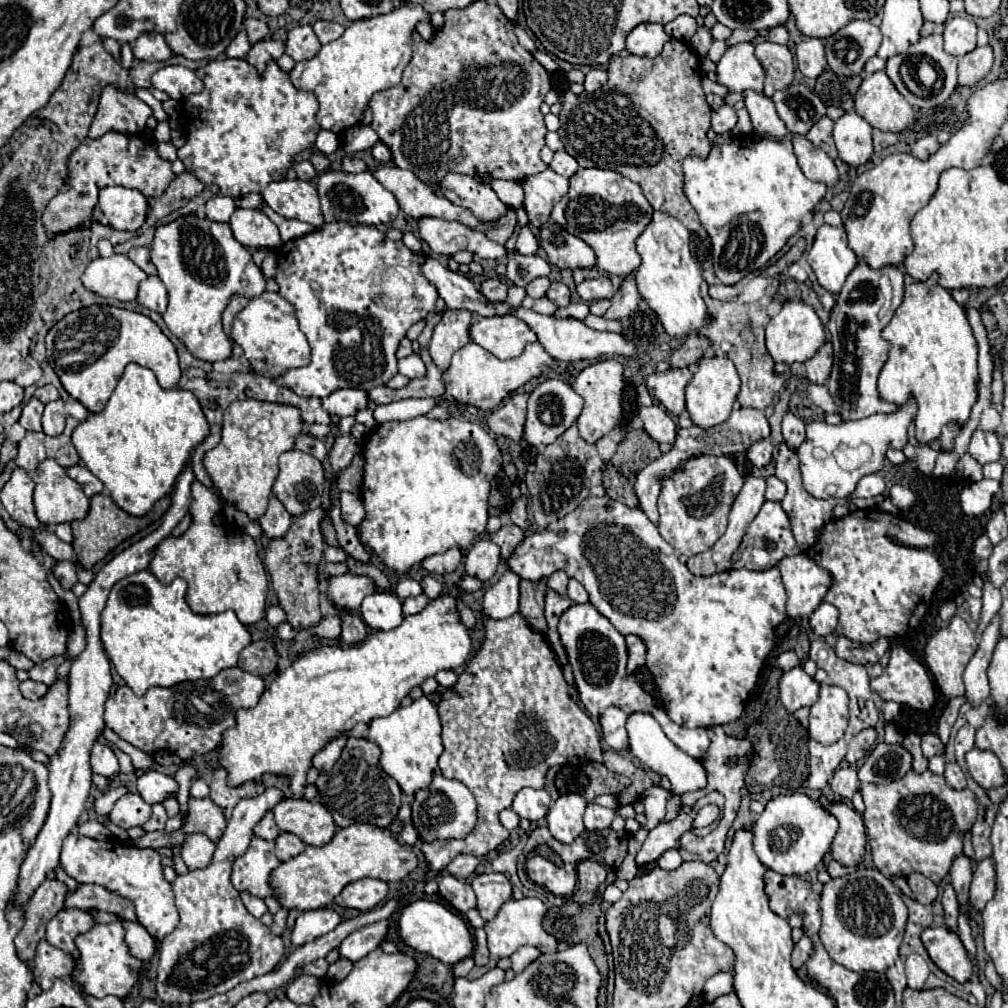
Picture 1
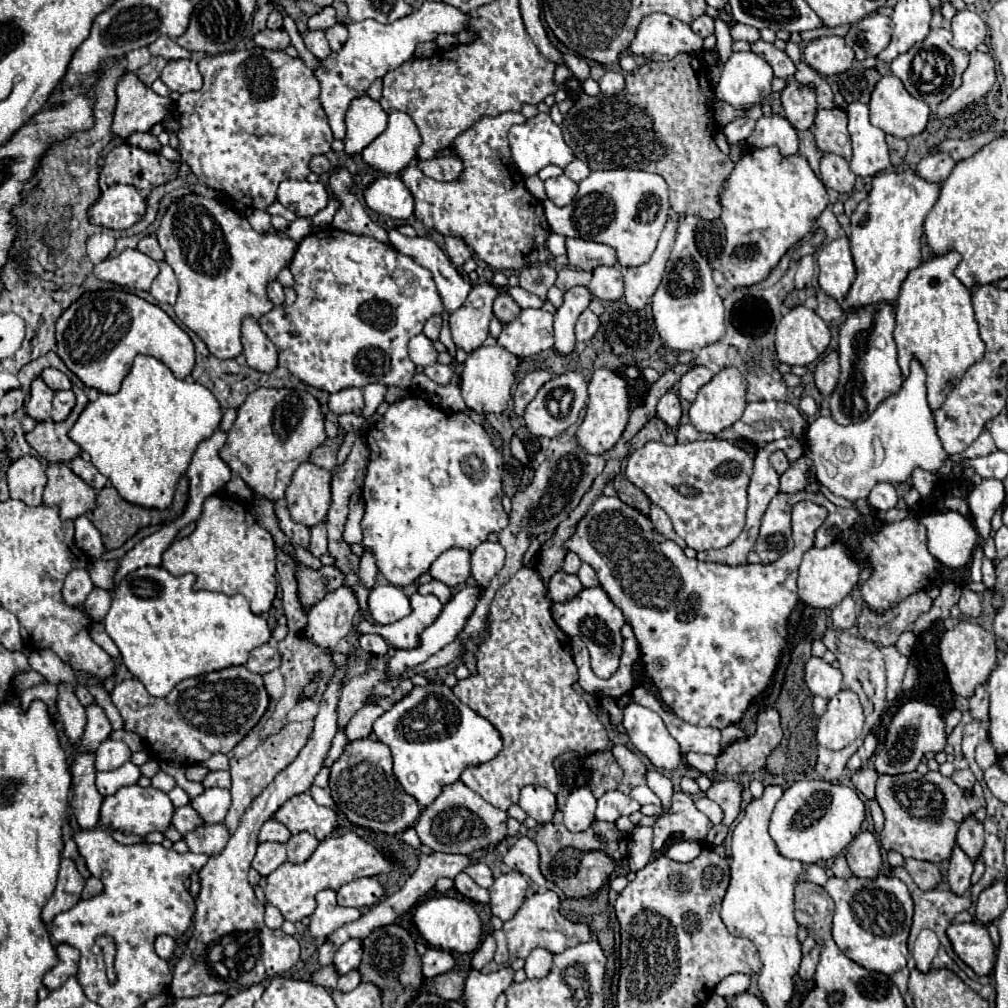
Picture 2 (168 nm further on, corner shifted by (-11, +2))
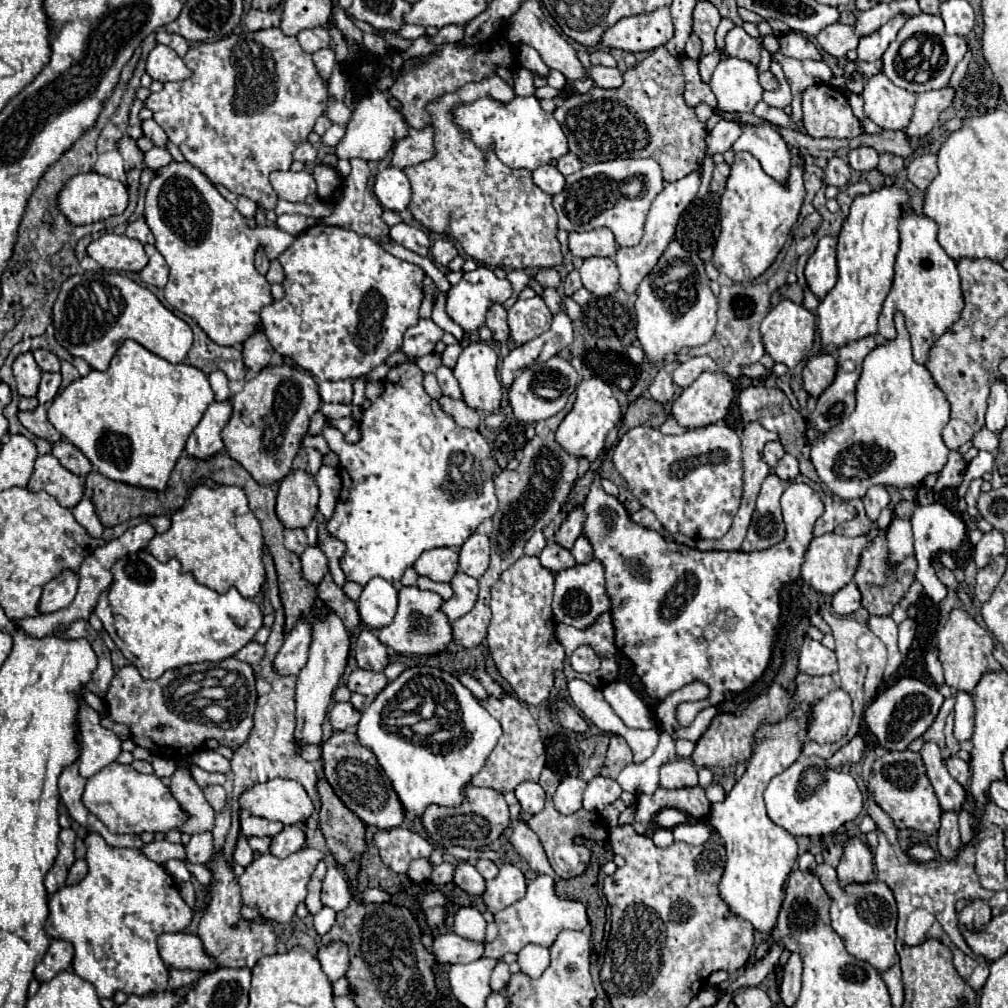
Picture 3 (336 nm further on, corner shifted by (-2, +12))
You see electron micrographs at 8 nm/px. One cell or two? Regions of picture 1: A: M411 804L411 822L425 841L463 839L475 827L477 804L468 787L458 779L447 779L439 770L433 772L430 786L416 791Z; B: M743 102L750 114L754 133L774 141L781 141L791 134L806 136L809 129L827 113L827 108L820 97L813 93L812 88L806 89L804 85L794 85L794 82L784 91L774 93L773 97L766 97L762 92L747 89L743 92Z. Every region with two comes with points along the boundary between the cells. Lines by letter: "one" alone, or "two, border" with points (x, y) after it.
A: one
B: two, border (771, 97), (777, 115), (789, 134)

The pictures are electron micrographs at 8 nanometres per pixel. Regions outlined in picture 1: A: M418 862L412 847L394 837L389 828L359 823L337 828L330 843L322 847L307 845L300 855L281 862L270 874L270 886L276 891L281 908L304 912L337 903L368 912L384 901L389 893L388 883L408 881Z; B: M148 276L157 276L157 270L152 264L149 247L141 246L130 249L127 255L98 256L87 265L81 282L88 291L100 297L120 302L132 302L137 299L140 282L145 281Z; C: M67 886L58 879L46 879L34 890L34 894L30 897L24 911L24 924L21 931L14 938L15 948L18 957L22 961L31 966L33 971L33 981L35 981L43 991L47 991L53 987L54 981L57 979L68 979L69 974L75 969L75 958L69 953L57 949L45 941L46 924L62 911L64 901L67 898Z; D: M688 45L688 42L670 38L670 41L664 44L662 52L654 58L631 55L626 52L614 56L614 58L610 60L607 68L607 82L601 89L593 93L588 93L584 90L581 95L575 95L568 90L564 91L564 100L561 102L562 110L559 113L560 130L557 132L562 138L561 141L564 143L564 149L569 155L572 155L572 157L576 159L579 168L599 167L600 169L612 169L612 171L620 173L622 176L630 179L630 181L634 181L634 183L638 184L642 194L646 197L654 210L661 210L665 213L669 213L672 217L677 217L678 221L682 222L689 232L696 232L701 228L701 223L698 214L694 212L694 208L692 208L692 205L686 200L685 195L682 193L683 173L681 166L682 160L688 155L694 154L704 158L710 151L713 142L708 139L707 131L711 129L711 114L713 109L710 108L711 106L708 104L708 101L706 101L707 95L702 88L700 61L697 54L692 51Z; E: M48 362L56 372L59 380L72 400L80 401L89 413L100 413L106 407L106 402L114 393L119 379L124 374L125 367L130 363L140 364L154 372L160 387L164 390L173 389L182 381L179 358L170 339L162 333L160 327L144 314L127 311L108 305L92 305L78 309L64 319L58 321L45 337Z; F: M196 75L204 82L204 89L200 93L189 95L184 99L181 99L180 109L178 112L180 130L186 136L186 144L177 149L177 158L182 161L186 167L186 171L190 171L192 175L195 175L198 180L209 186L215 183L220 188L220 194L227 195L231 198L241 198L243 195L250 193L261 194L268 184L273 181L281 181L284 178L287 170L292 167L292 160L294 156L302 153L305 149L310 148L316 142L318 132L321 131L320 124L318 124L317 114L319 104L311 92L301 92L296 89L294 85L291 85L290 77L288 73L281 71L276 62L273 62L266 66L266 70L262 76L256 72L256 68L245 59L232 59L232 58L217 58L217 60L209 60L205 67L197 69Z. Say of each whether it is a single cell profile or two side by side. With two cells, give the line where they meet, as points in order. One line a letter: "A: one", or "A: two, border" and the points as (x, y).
A: two, border (387, 883), (379, 878), (370, 876), (359, 878), (350, 882), (334, 898), (335, 902)
B: two, border (127, 255), (137, 265), (148, 275)
C: two, border (44, 940), (42, 939), (35, 946), (33, 959), (30, 964)
D: one
E: one
F: one

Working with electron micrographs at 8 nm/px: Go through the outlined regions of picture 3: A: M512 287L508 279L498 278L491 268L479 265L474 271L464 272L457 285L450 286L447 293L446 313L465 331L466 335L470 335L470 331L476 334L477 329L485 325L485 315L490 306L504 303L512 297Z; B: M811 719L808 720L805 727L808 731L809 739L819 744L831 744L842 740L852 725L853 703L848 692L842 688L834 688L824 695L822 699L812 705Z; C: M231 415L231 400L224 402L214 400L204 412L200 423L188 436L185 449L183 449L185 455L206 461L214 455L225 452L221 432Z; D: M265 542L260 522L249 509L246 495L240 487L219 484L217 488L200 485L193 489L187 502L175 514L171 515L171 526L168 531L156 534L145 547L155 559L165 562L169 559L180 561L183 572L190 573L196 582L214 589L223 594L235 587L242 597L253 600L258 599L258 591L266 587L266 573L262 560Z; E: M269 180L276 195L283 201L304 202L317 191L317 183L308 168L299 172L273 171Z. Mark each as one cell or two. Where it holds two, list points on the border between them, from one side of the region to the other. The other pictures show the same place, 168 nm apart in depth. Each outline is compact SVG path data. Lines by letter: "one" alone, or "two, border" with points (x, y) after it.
A: one
B: one
C: one
D: one
E: one

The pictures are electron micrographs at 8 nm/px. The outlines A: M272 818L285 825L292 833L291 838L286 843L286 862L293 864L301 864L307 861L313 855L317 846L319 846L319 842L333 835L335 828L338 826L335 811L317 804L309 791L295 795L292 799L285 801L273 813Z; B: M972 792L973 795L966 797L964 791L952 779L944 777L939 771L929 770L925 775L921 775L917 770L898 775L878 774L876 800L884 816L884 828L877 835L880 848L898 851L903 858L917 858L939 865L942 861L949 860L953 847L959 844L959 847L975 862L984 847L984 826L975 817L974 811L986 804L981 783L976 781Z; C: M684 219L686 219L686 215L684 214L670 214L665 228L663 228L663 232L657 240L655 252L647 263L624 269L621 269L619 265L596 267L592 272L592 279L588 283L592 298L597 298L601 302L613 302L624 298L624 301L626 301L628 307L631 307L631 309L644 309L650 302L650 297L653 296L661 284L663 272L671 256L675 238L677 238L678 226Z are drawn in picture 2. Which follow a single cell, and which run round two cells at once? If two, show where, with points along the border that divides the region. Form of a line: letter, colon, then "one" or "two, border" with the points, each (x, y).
A: two, border (292, 835), (296, 832), (310, 832), (320, 841)
B: two, border (973, 813), (970, 812), (960, 821), (955, 836), (957, 843)
C: two, border (623, 269), (623, 283), (624, 297)

